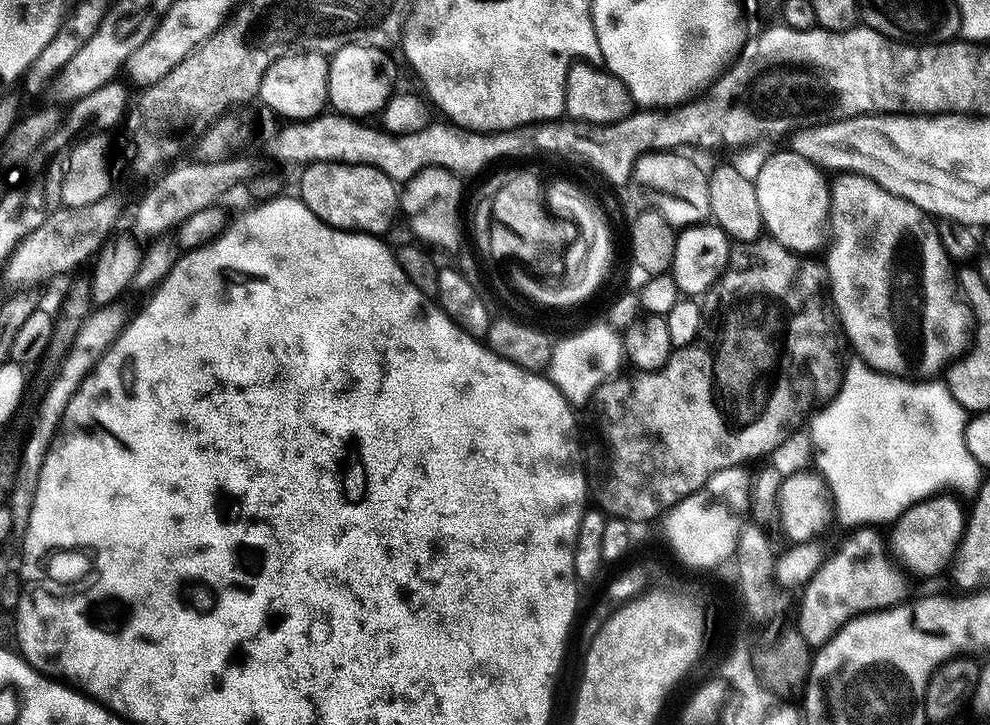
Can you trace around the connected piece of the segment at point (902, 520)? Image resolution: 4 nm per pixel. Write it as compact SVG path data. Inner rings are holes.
M937 494L929 496L926 500L919 500L918 503L907 508L891 525L891 555L909 573L912 571L917 572L920 576L936 576L943 568L945 571L951 565L960 539L964 537L966 508L965 505L963 508L958 501L950 496L953 495Z

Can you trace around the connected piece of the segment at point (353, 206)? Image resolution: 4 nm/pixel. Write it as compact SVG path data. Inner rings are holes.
M318 160L309 163L300 176L298 198L322 222L345 232L384 234L398 220L398 184L382 169L372 165L332 163Z

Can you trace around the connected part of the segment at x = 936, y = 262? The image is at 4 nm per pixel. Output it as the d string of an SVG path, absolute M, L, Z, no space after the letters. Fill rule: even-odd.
M867 174L861 176L840 176L830 184L830 232L832 228L832 245L828 248L828 264L826 263L826 280L832 283L830 300L838 317L838 323L855 355L870 368L883 372L886 376L911 378L916 382L924 382L935 372L943 373L953 362L959 361L970 347L968 323L972 316L966 305L960 301L958 288L940 288L942 280L946 286L958 286L954 279L953 261L948 259L946 250L940 241L936 229L937 221L929 213L923 212L914 202L905 196L896 196L890 190L883 189ZM908 262L926 262L930 268L926 280L936 282L938 288L930 288L928 300L928 320L920 316L922 310L916 306L906 308L904 316L898 308L898 286L894 284L894 274L904 270Z

